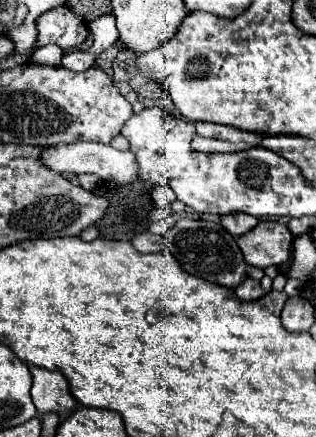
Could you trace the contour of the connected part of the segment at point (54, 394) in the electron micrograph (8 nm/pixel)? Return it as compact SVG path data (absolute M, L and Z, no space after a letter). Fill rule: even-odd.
M30 365L30 373L34 377L32 385L32 401L38 411L54 411L60 417L70 415L78 401L68 391L68 381L60 371L48 371Z

